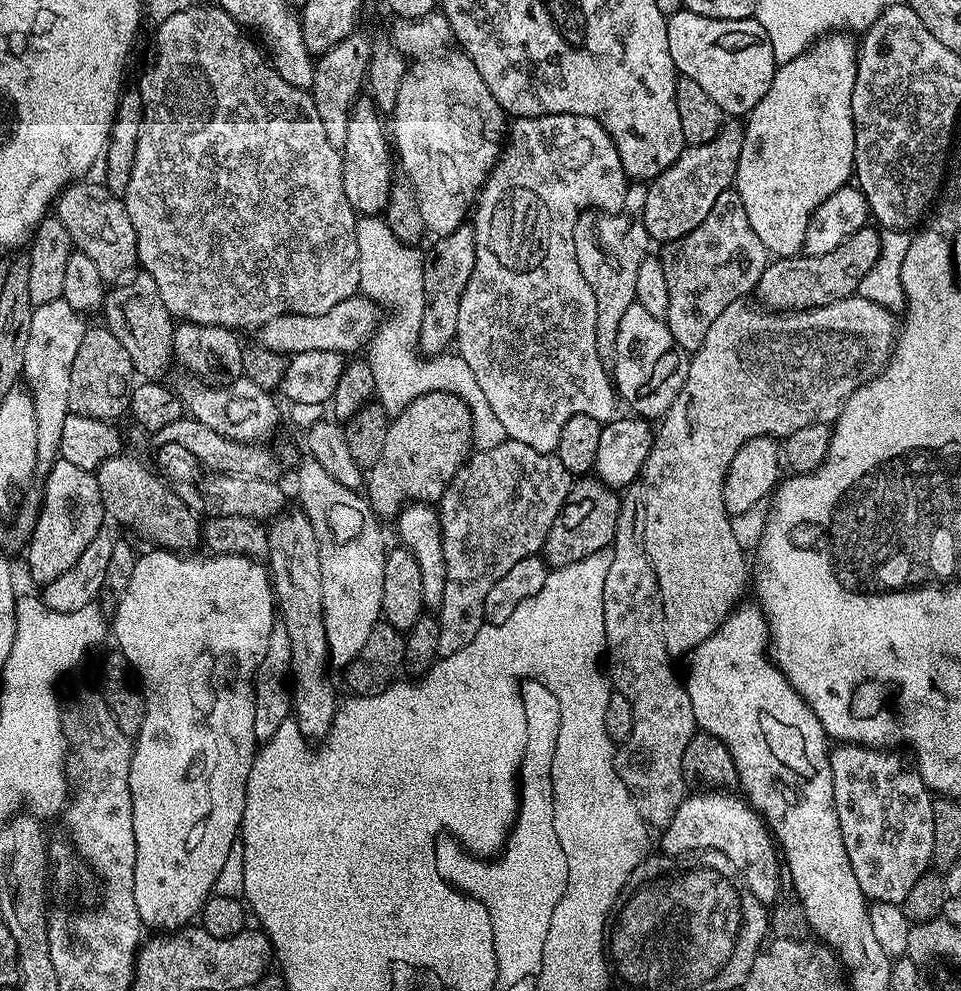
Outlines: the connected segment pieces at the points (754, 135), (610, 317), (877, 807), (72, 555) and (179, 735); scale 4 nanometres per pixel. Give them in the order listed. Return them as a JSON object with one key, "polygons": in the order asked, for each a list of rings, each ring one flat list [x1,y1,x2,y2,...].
{"polygons":[[[844,30,830,32,828,35,820,37,807,52,802,53,798,58,779,65,774,74,774,82,770,82,770,90,766,90,762,102,758,102,758,106,754,106,754,110,748,113,746,117,744,141,742,142,742,158,738,158,738,170,736,171,734,187,737,194,742,198,742,206,746,206,746,218,750,218,750,227,754,229,754,234,758,234,758,239,762,242,762,246,766,246,766,250,776,258,801,255,806,226,810,222,814,210,818,210,818,206,822,202,826,202,826,198,830,198,830,194,834,194,838,189,845,187,854,176,854,114,852,113,852,95,854,94,856,50,858,44,855,39,851,40,848,36,851,35]],[[633,187,623,212,584,212,572,232,578,270,582,270,582,278,586,278,586,282,590,282,590,290,594,290,597,307,595,346,604,367,609,370,616,360,619,323,626,310,630,310,630,306,636,303,634,285,638,279,638,266,642,266,644,259,650,255,650,237,643,218,644,193,643,187]],[[840,742,831,749,830,770,834,782,834,806,838,826,842,830,842,846,846,846,846,858,850,858,850,866,854,866,854,878,858,878,858,886,862,886,864,899,903,905,914,882,918,882,918,878,922,878,932,864,934,796,922,782,919,772,909,765,908,769,898,757,888,754,884,750]],[[57,458,47,469,48,477,44,480,44,497,39,497,36,525,26,541,28,547,28,572,34,583,45,586,54,582,70,570,80,559,82,552,93,542,96,535,102,532,106,524,106,513,102,506,102,494,98,494,98,482,91,471,74,466,73,463]],[[148,550,148,552,137,559,134,566,134,574,130,578,130,586,126,586,126,594,122,594,116,605,116,614,111,617,110,628,116,631,116,640,118,643,118,651,128,660,128,667,134,673,135,679,138,681,139,691,144,697,144,717,142,718,142,730,136,737,134,737,134,747,132,750,132,761,130,762,130,798,132,799,132,813,134,814,134,842,136,843,136,861,134,862,134,906,138,906,138,914,141,921,145,925,148,924,152,930,159,930,164,934,171,934,185,926,191,925,193,921,199,917,201,910,204,909,204,902,208,899,212,888,216,884,216,879,224,872,224,867,228,864,228,859,232,856,232,848,237,847,238,837,240,834,240,823,244,817,244,807,246,806,246,782,250,778,250,770,252,763,258,751,258,741,254,738,254,694,252,689,254,687,254,677,258,666,262,662,263,656,266,654,266,646,270,646,270,630,272,625,277,621,278,609,272,591,272,582,270,573,259,559,250,556,222,556,219,554,204,554,204,557,199,560,196,554,181,554,176,550]]]}

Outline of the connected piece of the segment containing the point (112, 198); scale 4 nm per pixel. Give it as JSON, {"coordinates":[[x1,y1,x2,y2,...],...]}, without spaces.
{"coordinates":[[73,182,64,189,62,195,55,201,54,214,66,226,70,234,75,251,88,255,98,265,98,274,106,282,116,282,127,277,137,267,136,235,134,222,130,222,130,214,124,208,124,201,115,192,108,189,107,184,84,184,88,182]]}

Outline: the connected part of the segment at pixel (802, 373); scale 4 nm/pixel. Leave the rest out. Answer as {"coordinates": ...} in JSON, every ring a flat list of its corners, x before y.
{"coordinates":[[859,295,847,296,844,300,827,304,821,308,807,308,804,312,769,314,759,307,756,308,751,308,748,302,739,300,730,306,726,306,726,310,722,310,722,314,718,314,718,318,714,318,710,330,706,330,706,342,702,342,702,346,697,352,691,353,686,382,682,386,678,398,674,398,670,410,664,413,659,421,659,424,661,423,660,428,658,424,654,432,652,449,642,469,644,545,646,546,646,554,652,563,652,569,656,575,658,590,660,591,666,650,673,658,687,657,702,642,706,642,706,638,715,634,722,626,725,618,731,614,732,609,741,603,742,597,740,595,744,592,744,583,747,580,749,583,750,580,750,564,749,561,748,564,744,561,746,550,741,546,740,539,734,534,732,520,722,502,722,486,726,478,726,470,730,466,730,462,734,462,734,454,738,454,738,450,743,444,750,442,750,438,758,438,759,436,783,438,794,434,794,430,802,430,804,426,831,425,840,417,845,402,854,394,854,390,858,390,863,384,880,375,880,371,888,365,888,360,892,357,892,350,896,347,898,339,897,317,887,308,883,308,882,305,868,301]]}

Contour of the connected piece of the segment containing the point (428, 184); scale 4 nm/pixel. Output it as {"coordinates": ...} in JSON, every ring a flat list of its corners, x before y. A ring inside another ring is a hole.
{"coordinates":[[436,54,413,63,416,65,404,73,396,109,390,113,390,136,399,167,404,167,403,175,414,186,425,229,436,238,458,230,469,219,470,209,496,167,506,140,506,113,494,102,494,94,482,82,482,74,478,74,472,59,463,54,448,55]]}

